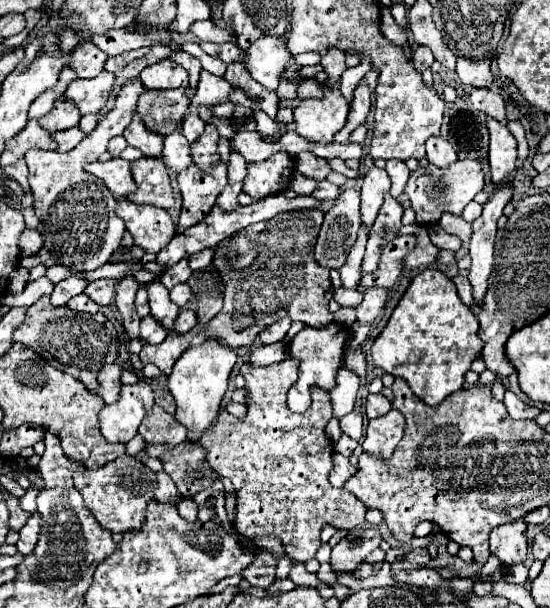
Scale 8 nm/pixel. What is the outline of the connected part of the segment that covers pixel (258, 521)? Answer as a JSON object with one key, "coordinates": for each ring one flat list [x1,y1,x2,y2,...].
{"coordinates":[[285,358,279,364,271,364,265,368,253,368,249,362,245,362,239,370,245,376,245,388,249,390,249,402,247,402,247,416,235,418,227,414,225,410,217,416,217,422,201,434,197,444,207,452,207,460,213,470,217,470,221,476,229,478,235,486,235,520,233,528,249,538,259,536,275,536,281,540,281,546,285,554,291,560,307,562,315,558,317,550,321,548,319,532,325,524,353,530,359,528,365,522,365,504,345,488,333,488,327,480,333,462,333,442,325,436,325,426,333,418,331,412,331,398,327,392,323,392,317,386,311,386,311,406,303,414,295,414,287,408,287,392,297,382,297,360]]}

